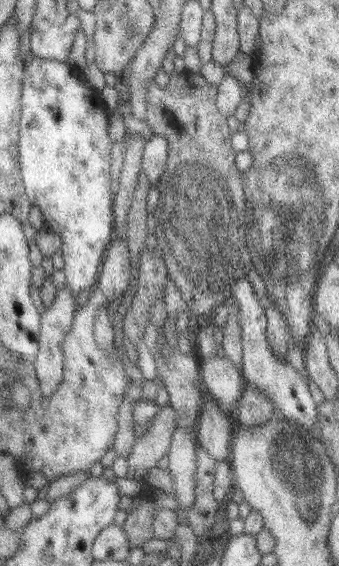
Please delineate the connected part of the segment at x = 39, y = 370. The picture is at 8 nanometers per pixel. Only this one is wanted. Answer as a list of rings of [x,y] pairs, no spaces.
[[[65,284],[62,285],[62,287],[56,289],[50,305],[44,307],[44,311],[40,314],[40,319],[38,319],[38,353],[34,355],[32,372],[35,374],[37,392],[40,392],[42,397],[50,397],[62,380],[62,343],[64,343],[64,335],[70,331],[74,309],[77,306],[74,298],[75,296],[70,294],[70,289]]]

